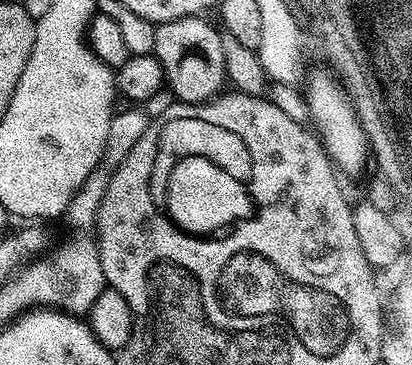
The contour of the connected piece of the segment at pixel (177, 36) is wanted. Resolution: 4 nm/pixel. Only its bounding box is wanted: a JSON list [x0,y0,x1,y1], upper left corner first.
[153,16,227,105]

